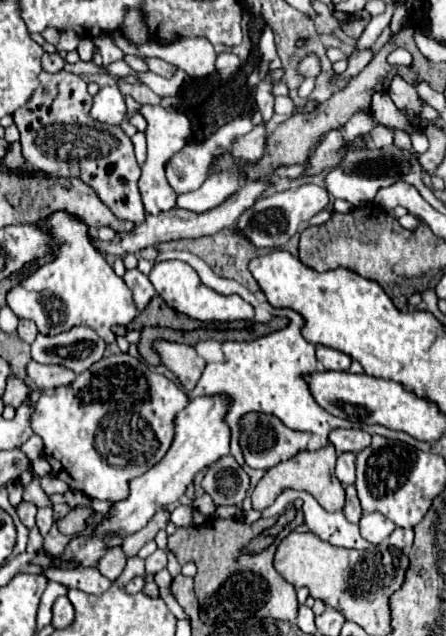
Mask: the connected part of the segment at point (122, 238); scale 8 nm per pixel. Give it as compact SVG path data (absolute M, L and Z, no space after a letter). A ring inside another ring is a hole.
M247 183L243 185L237 193L233 193L227 201L223 201L221 205L217 205L215 209L209 209L207 213L191 213L187 209L169 209L167 213L159 213L159 215L147 215L147 219L141 223L141 225L135 225L133 231L129 233L117 233L113 241L109 243L103 243L97 239L97 235L91 235L91 243L95 245L95 249L99 249L101 255L115 255L115 257L121 257L125 253L137 253L149 245L157 245L157 243L165 243L165 241L173 241L173 239L197 239L197 237L205 237L205 235L213 235L229 225L233 225L239 215L249 209L257 197L261 195L261 191L265 189L265 183Z

